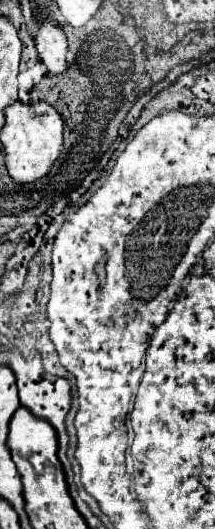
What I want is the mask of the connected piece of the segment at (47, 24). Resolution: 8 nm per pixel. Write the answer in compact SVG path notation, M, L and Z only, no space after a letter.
M44 20L38 26L36 34L36 50L40 54L40 60L46 64L48 74L62 74L68 68L66 62L66 52L68 52L68 42L62 32L52 20Z

